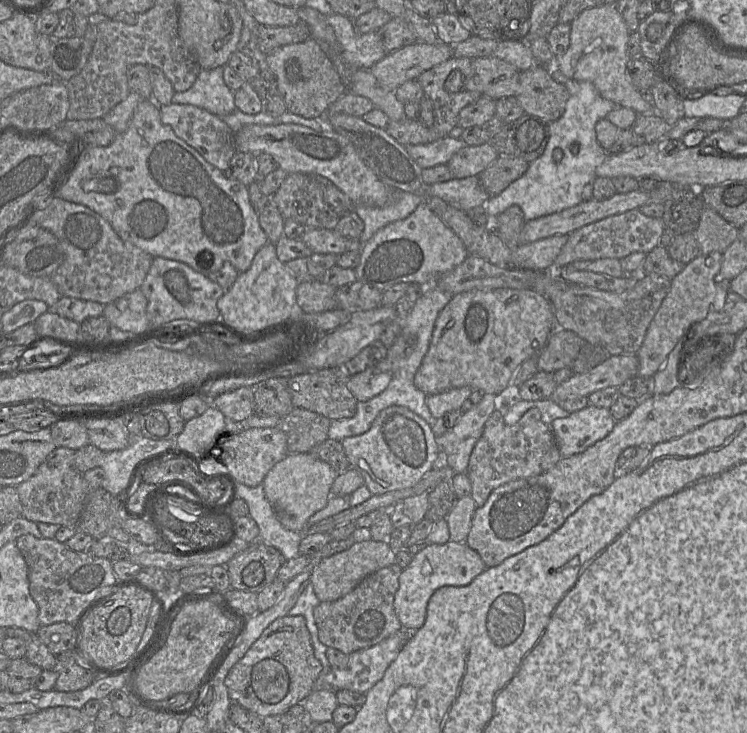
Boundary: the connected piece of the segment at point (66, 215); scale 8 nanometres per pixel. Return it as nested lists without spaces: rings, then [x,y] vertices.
[[[55,196],[30,214],[28,225],[49,230],[63,247],[64,261],[50,277],[62,296],[109,304],[139,289],[154,259],[139,247],[124,241],[97,212]]]

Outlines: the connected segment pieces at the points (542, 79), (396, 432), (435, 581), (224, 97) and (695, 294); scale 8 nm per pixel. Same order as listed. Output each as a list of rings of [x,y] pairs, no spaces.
[[[536,64],[520,71],[515,97],[525,114],[552,122],[564,113],[569,92],[553,79],[547,66]]]
[[[402,406],[382,410],[367,432],[346,437],[341,444],[350,466],[362,475],[373,495],[414,486],[440,461],[439,446],[431,426]]]
[[[448,541],[444,544],[429,544],[414,555],[410,564],[399,576],[399,588],[394,597],[394,609],[402,628],[415,632],[426,620],[430,597],[443,586],[465,586],[486,569],[480,555],[465,542]]]
[[[217,67],[211,70],[201,70],[190,89],[185,92],[175,92],[172,103],[196,106],[218,117],[223,117],[237,109],[234,95],[235,91],[229,89],[224,82],[223,67]]]
[[[721,252],[699,255],[671,280],[670,290],[651,321],[642,346],[636,354],[639,360],[638,376],[654,376],[694,324],[705,319],[710,312],[724,309],[730,282],[717,282],[722,255]]]

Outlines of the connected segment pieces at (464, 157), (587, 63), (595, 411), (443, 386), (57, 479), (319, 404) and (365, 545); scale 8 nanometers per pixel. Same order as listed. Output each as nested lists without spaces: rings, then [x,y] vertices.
[[[490,143],[465,146],[446,165],[454,179],[463,179],[478,176],[499,157],[499,153]]]
[[[616,4],[585,9],[570,26],[569,48],[565,54],[555,57],[554,68],[568,78],[592,83],[603,98],[617,106],[630,108],[638,115],[655,112],[652,102],[643,97],[630,78],[627,42],[631,32],[618,12]]]
[[[589,405],[568,417],[555,419],[551,428],[561,455],[571,457],[604,439],[616,422],[609,409]]]
[[[501,288],[457,294],[436,320],[428,352],[415,374],[414,385],[426,395],[461,387],[499,395],[510,388],[511,377],[520,365],[544,349],[555,327],[556,317],[551,302],[531,290]]]
[[[56,447],[28,480],[16,486],[22,505],[22,517],[36,523],[77,527],[90,491],[83,473],[75,467],[75,453],[74,449]]]
[[[333,367],[290,377],[286,380],[292,404],[316,412],[329,420],[351,418],[357,409],[357,400],[347,387],[349,375],[343,367]]]
[[[362,540],[354,543],[347,550],[321,559],[313,565],[310,583],[321,602],[336,601],[351,592],[370,574],[396,563],[396,550],[386,540]]]

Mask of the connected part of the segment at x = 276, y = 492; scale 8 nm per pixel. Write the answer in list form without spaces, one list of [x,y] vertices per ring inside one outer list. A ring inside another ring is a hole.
[[[310,452],[288,454],[265,476],[264,492],[282,526],[290,531],[307,531],[309,518],[323,509],[331,496],[331,488],[338,473],[326,462]]]

